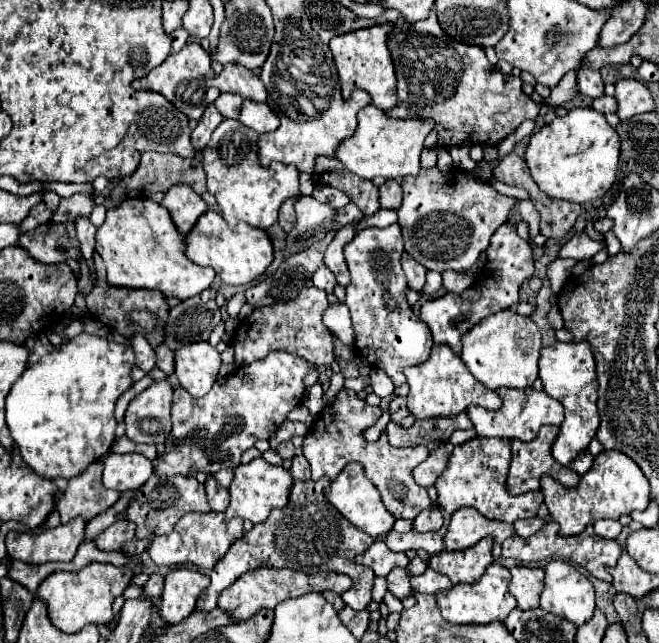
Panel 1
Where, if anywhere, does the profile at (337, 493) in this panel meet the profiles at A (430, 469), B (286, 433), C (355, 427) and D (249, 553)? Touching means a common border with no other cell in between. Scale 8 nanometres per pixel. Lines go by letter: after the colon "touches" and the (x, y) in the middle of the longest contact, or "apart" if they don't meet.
A: apart
B: apart
C: touches (372, 484)
D: touches (342, 514)

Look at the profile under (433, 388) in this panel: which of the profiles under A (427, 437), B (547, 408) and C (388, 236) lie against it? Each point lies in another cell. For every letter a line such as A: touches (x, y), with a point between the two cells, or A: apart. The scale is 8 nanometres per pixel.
A: touches (441, 416)
B: touches (485, 408)
C: touches (416, 363)

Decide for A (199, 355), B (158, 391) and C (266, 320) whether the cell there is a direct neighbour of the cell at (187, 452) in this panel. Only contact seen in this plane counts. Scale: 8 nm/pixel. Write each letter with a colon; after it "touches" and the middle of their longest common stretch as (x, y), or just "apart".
A: touches (192, 395)
B: touches (170, 414)
C: touches (279, 350)

